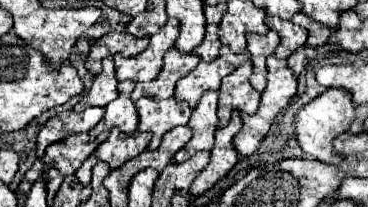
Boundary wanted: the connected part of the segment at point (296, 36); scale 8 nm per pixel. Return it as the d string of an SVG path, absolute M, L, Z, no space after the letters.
M266 17L266 25L268 25L268 29L272 29L280 35L280 45L274 53L278 59L288 59L296 49L306 45L308 31L294 25L292 21L284 21L278 17Z

